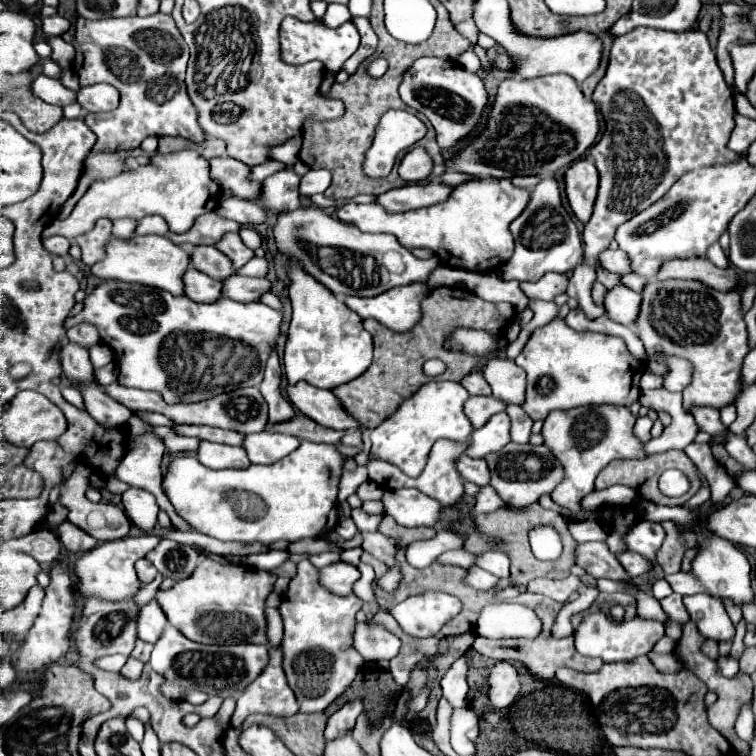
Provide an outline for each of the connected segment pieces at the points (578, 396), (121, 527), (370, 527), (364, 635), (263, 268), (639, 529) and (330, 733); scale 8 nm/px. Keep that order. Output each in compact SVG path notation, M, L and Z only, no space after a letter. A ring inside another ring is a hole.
M554 319L546 327L532 333L516 365L526 371L526 403L522 409L534 419L546 419L548 411L572 409L580 405L616 403L630 407L640 397L640 377L644 361L638 361L620 337L574 331L562 319Z
M80 461L74 469L74 473L70 475L70 479L62 485L62 493L60 493L60 499L58 503L66 505L70 509L70 521L74 525L78 525L80 529L84 529L88 535L92 535L96 541L104 543L104 541L116 541L116 539L122 539L128 535L130 531L130 519L126 517L126 513L114 505L114 503L92 503L84 497L86 489L88 489L88 477L92 473L92 467L88 467L88 463Z
M352 509L352 519L358 527L358 531L376 531L378 523L382 521L380 515L368 515L364 509Z
M362 621L356 625L354 647L366 661L390 661L400 651L400 639L394 633L390 633L384 625Z
M254 257L242 269L238 269L238 273L248 275L248 277L266 277L268 275L268 259L266 257Z
M641 519L628 529L628 533L624 535L624 543L628 551L636 551L636 553L648 555L648 559L654 559L665 536L666 533L660 523Z
M360 699L348 701L344 707L340 707L340 709L328 719L328 727L326 727L326 731L324 731L326 741L344 735L344 731L350 731L362 711L364 711L364 703L362 703Z

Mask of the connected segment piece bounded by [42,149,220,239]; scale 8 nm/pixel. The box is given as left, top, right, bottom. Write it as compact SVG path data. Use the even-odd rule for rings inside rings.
M192 149L172 151L170 155L160 155L158 151L150 157L148 165L138 165L122 171L120 175L94 181L82 199L76 203L72 215L64 221L52 221L44 231L42 239L52 235L64 235L74 239L82 233L94 229L96 221L106 219L134 219L140 221L146 215L160 215L170 225L172 233L188 231L196 217L214 211L220 201L220 187L210 179L210 163L200 153Z

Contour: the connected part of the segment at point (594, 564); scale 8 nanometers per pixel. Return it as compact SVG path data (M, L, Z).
M580 543L576 549L576 565L584 567L596 579L606 577L634 585L626 569L620 565L618 555L612 553L606 543Z

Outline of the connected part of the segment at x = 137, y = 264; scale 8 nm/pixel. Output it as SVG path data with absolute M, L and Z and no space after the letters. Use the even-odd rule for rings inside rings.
M144 235L144 237L130 237L126 241L110 239L106 247L106 259L92 265L92 273L100 279L118 279L128 283L144 283L148 287L164 289L172 295L184 295L184 273L190 267L190 253L170 239L160 235Z

